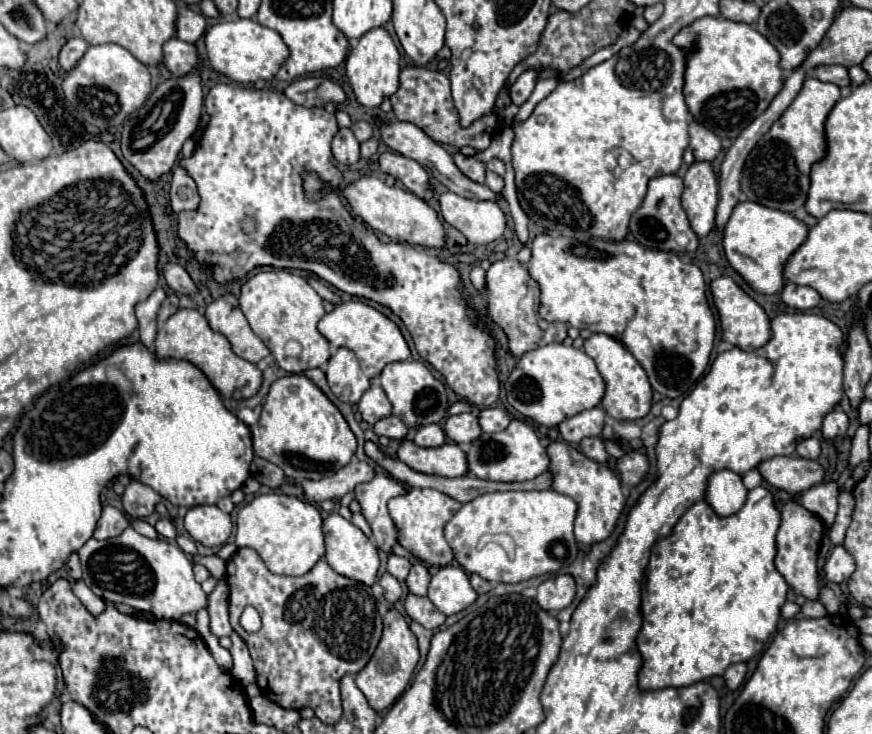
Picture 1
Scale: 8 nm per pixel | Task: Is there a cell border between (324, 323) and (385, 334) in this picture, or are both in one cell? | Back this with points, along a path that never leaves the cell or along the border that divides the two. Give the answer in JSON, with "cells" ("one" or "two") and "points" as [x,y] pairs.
{"cells":"one","points":[[368,326],[377,320],[382,323]]}

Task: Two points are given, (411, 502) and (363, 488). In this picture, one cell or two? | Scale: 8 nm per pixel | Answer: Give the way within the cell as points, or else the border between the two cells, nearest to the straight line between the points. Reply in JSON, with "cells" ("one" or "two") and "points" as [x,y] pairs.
{"cells":"two","points":[[397,542],[398,532],[390,517],[387,504],[390,499],[405,495],[406,487]]}

